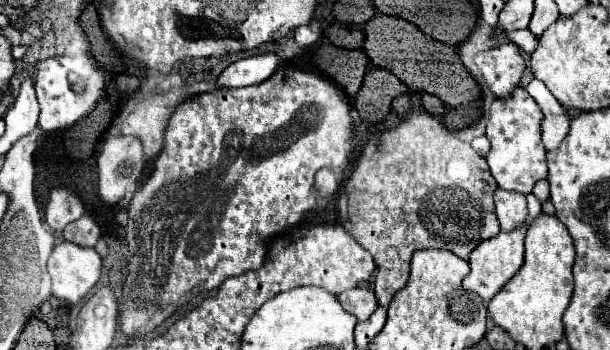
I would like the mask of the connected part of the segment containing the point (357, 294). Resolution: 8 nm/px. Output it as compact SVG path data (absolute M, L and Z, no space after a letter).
M351 288L351 290L345 290L345 292L341 292L337 296L337 300L359 322L367 320L375 312L375 308L377 308L377 298L375 298L375 292L371 288Z

